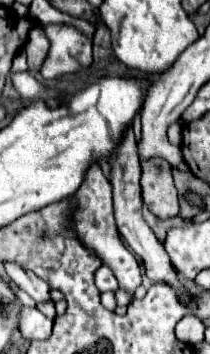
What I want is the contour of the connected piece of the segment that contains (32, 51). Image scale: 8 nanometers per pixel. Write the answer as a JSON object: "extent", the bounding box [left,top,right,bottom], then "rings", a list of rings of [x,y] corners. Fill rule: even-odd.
{"extent":[26,28,48,72],"rings":[[[40,28],[32,30],[32,34],[30,34],[30,38],[28,38],[28,44],[26,44],[28,68],[30,68],[32,72],[38,72],[38,70],[40,70],[46,52],[48,52],[48,40],[44,38],[42,30],[40,30]]]}

